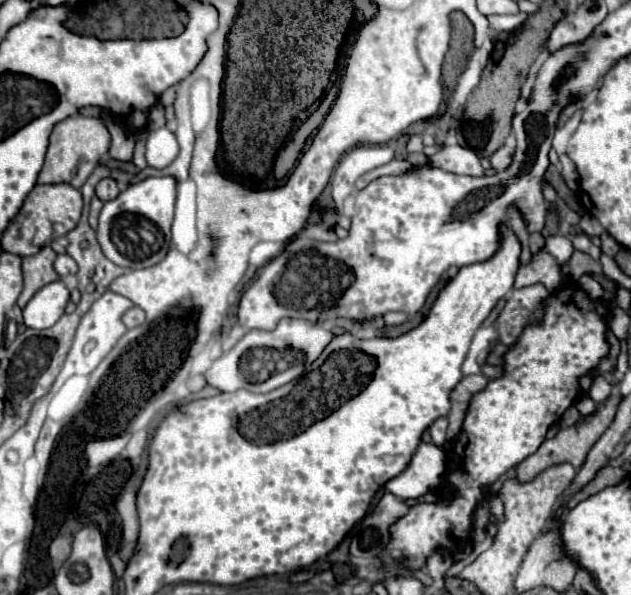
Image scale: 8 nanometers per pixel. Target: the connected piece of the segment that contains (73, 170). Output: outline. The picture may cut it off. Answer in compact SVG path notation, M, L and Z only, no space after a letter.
M76 115L60 121L50 135L46 163L38 175L38 183L68 183L74 189L80 189L88 179L88 175L98 165L98 161L108 153L108 147L110 147L110 133L106 131L100 119Z

